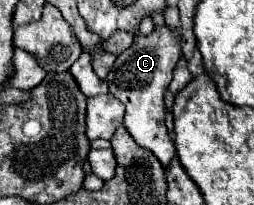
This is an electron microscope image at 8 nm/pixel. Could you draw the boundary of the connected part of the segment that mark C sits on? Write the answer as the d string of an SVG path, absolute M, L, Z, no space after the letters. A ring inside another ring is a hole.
M167 24L153 28L149 36L135 34L133 44L123 50L117 60L111 66L111 72L107 74L109 92L119 98L127 110L123 126L129 130L133 140L151 150L163 166L169 164L171 156L175 156L175 144L165 128L165 92L169 88L169 82L173 80L173 70L181 58L181 34L177 28L171 28Z

